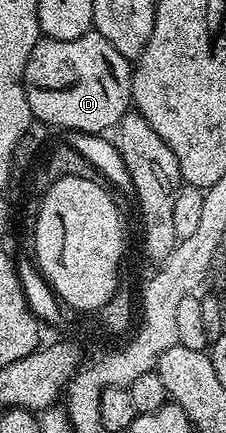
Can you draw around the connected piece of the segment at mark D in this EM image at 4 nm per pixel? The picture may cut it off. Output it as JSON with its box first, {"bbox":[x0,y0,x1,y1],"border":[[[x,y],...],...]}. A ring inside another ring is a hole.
{"bbox":[24,29,133,133],"border":[[[94,29],[82,37],[74,37],[74,41],[41,37],[24,70],[24,92],[32,118],[50,129],[61,127],[64,133],[111,132],[132,107],[133,70],[133,64]]]}

